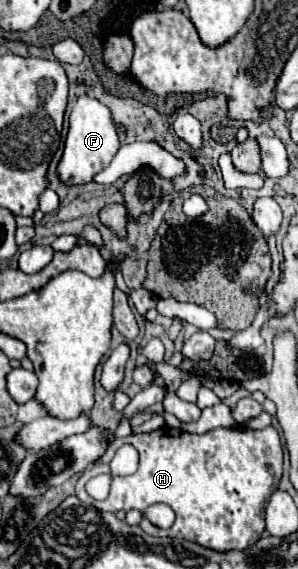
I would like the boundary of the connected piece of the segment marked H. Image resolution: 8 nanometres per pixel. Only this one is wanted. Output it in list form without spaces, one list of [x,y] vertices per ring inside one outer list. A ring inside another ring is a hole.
[[[266,427],[262,431],[246,431],[246,429],[212,429],[204,435],[192,435],[180,429],[158,429],[152,433],[132,433],[128,437],[116,439],[104,453],[104,457],[90,465],[76,483],[76,497],[88,505],[94,505],[98,511],[144,511],[152,503],[166,503],[174,509],[176,521],[170,529],[158,529],[148,519],[142,519],[140,527],[154,537],[174,537],[174,539],[186,539],[194,541],[198,545],[204,545],[214,551],[232,551],[232,549],[248,549],[254,545],[254,541],[260,539],[264,531],[264,511],[266,501],[270,495],[278,489],[278,481],[282,477],[282,443],[278,437],[278,431],[274,427]],[[124,443],[130,443],[140,453],[140,465],[134,475],[126,477],[114,477],[110,483],[110,495],[104,501],[94,501],[86,493],[86,483],[90,477],[96,477],[98,473],[106,473],[108,463],[114,457],[114,451],[122,447]]]

